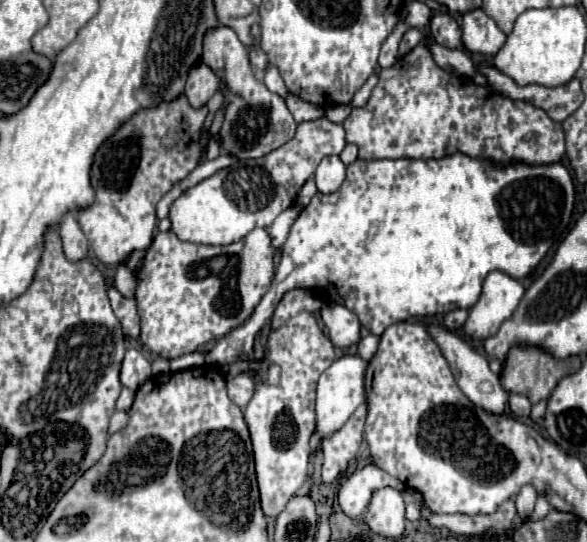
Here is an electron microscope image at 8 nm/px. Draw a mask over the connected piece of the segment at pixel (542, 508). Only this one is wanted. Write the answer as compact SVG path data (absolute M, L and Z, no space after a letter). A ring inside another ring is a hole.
M539 495L539 497L537 497L537 505L535 505L535 511L533 511L533 515L531 515L529 519L533 519L533 521L537 521L537 519L543 519L543 517L549 513L549 509L551 509L549 501L547 501L543 495Z

